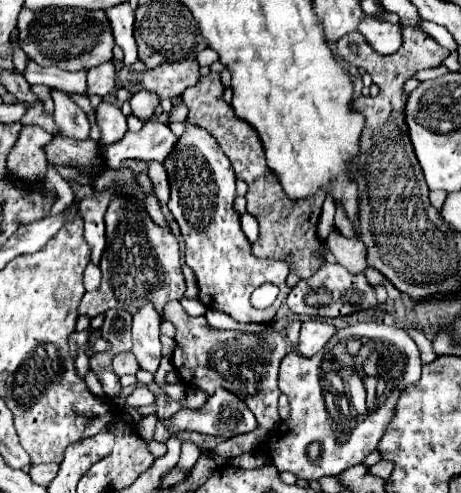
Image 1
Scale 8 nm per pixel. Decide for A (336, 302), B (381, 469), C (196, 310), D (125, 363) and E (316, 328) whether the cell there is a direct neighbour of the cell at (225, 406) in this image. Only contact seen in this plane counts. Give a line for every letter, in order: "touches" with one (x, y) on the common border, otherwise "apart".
A: apart
B: apart
C: apart
D: apart
E: apart

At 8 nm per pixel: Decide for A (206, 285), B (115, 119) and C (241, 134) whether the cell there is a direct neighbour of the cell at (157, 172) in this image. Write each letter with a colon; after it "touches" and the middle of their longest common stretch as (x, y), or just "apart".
A: touches (168, 182)
B: apart
C: apart

